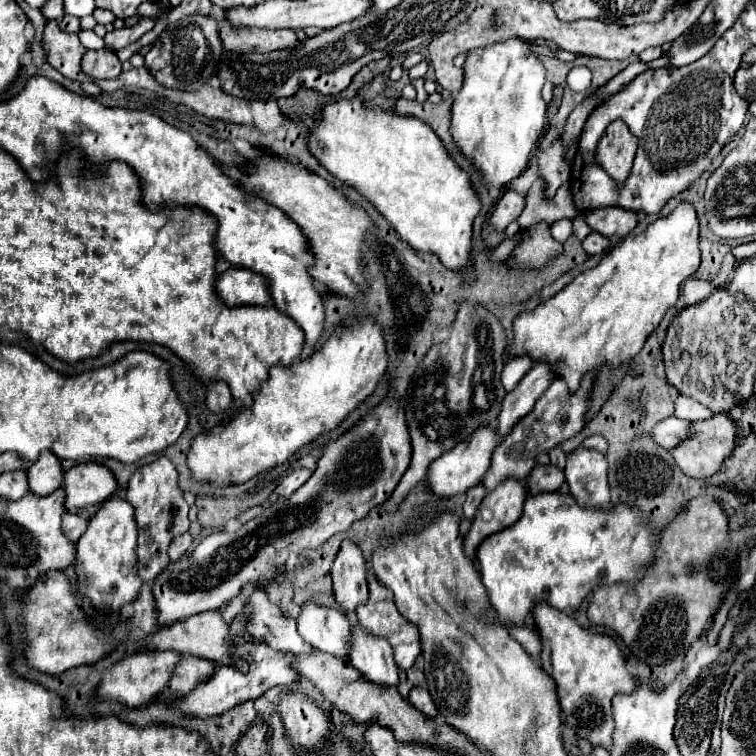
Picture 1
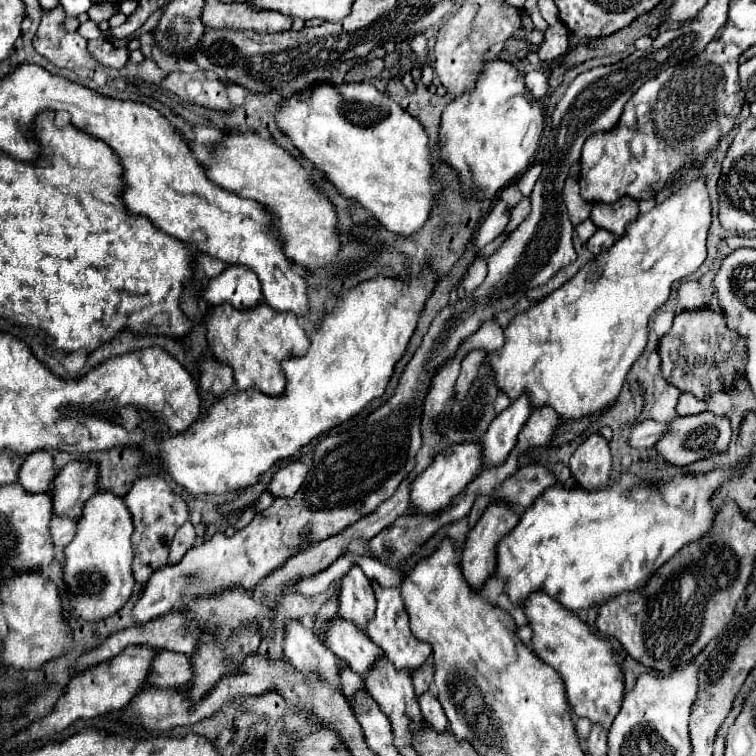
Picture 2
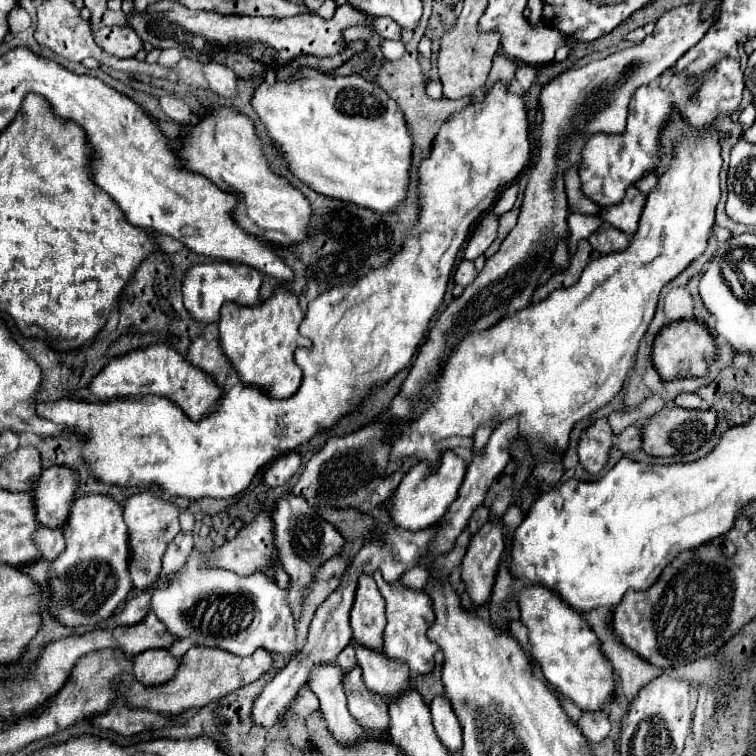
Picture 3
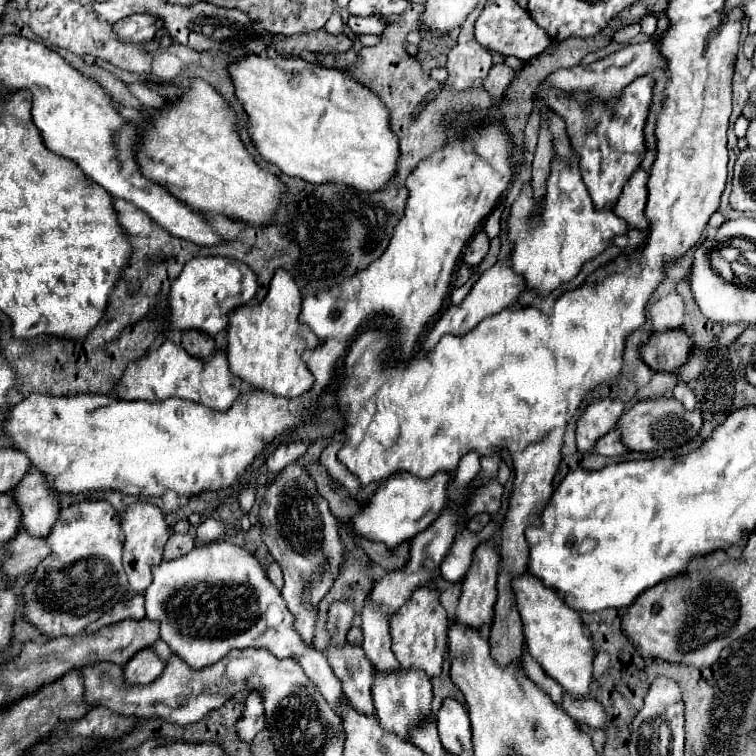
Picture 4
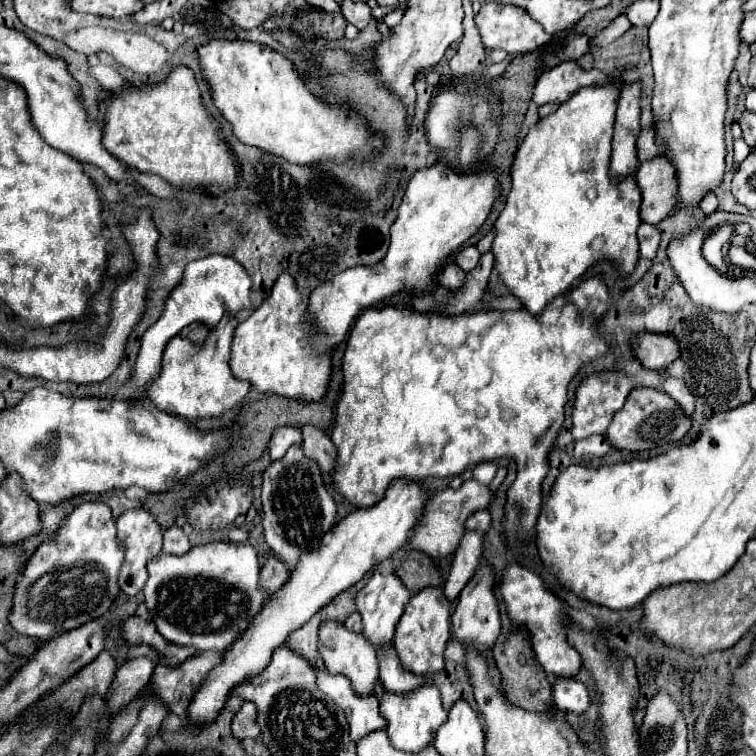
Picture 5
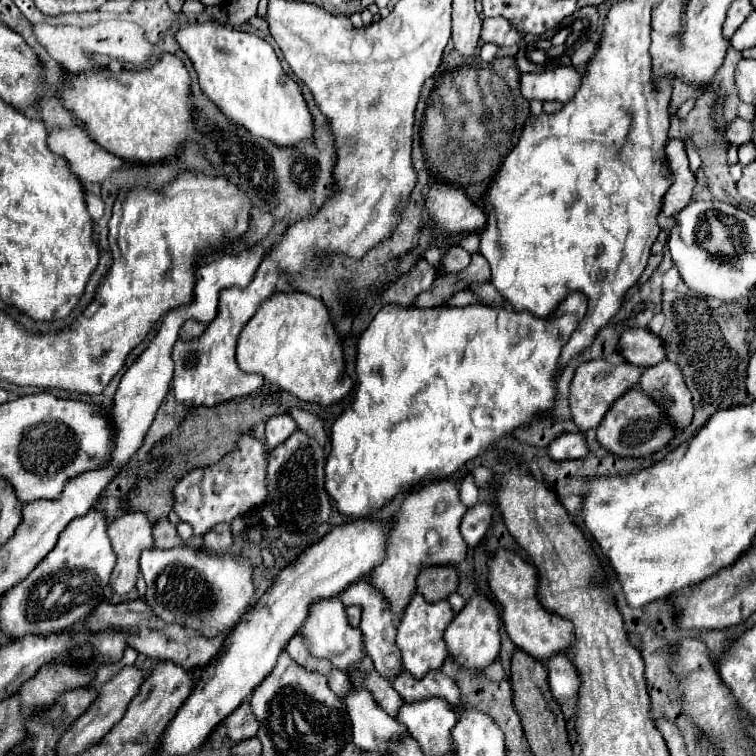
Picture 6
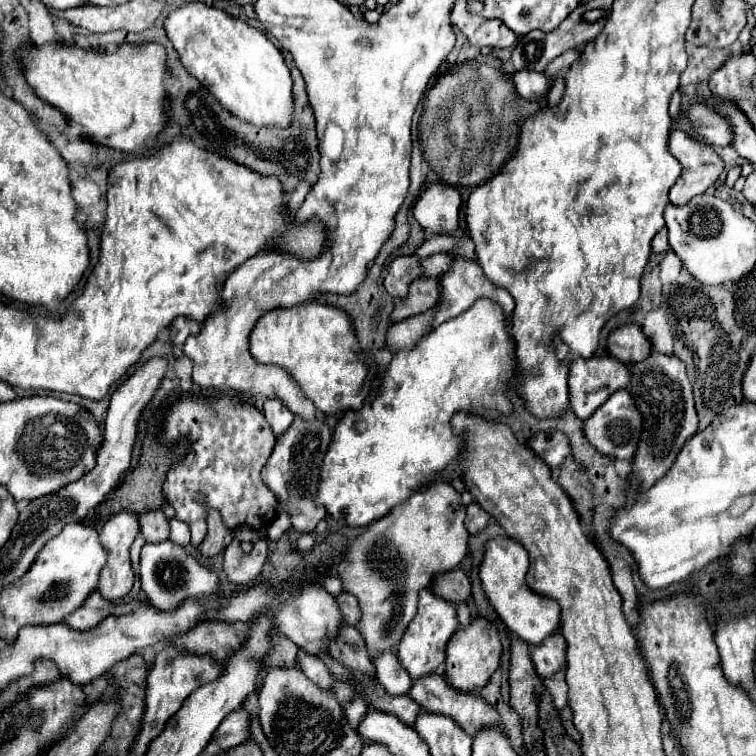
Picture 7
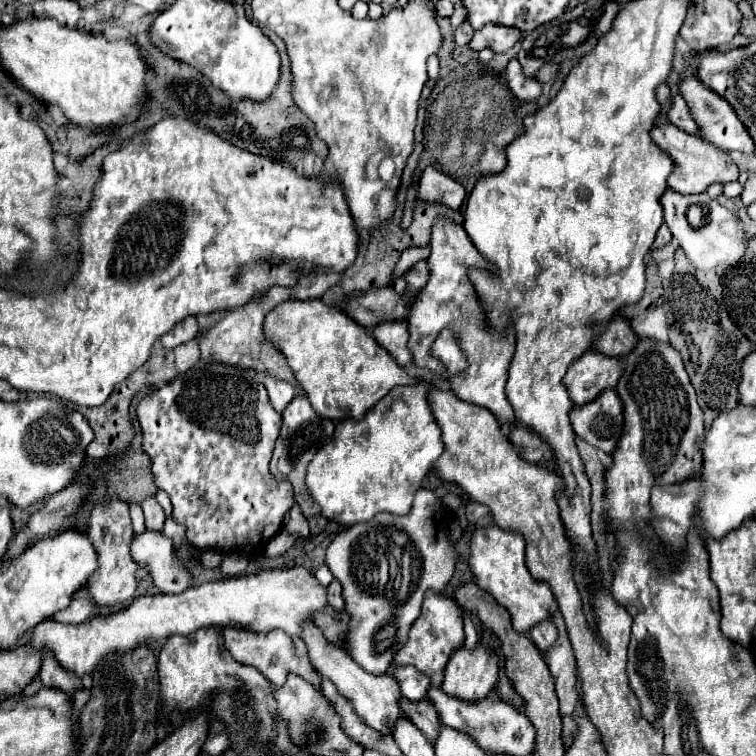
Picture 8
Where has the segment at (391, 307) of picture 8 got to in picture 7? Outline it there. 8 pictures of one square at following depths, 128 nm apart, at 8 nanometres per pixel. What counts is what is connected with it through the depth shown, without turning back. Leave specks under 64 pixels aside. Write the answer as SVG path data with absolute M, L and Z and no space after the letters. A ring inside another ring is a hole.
M418 278L410 284L408 296L404 300L394 302L394 310L390 314L390 322L400 322L410 316L418 316L428 308L434 308L442 294L440 278Z

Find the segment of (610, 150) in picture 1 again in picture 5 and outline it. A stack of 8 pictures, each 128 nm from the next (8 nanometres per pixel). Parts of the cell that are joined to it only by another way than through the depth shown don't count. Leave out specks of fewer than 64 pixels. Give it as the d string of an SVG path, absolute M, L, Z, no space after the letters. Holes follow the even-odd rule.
M662 156L642 162L636 172L636 184L642 194L640 218L657 226L670 214L670 198L674 198L674 170L662 162Z

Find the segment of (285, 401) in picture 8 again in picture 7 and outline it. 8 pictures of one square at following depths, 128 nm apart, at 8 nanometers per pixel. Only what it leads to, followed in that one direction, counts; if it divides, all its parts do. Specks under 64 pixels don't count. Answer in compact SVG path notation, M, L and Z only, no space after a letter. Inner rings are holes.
M266 400L262 410L264 410L264 416L266 416L274 436L284 434L294 420L294 414L290 414L290 410L286 410L286 406L282 406L280 402L274 402L274 400Z

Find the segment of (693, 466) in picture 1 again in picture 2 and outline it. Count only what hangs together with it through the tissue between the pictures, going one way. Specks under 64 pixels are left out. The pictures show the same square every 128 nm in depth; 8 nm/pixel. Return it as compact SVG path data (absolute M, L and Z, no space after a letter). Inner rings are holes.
M702 412L698 416L680 416L670 422L668 432L658 442L656 450L674 466L690 466L714 454L724 454L730 442L730 422L724 416L716 416L712 412Z

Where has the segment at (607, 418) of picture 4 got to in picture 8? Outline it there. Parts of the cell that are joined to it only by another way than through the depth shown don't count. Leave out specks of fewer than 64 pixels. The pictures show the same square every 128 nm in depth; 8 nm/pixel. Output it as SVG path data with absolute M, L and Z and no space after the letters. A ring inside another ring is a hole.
M590 350L568 366L564 384L574 404L584 406L588 402L594 402L606 388L616 386L622 372L624 364L618 358L604 356L598 350Z

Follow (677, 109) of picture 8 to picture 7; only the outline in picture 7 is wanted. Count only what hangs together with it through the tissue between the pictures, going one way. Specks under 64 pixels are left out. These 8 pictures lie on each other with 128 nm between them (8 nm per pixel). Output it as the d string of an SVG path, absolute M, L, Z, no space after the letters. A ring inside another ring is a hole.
M692 104L688 110L688 118L696 124L698 134L702 134L708 140L708 144L716 144L716 146L732 144L734 132L724 116L716 112L706 112L702 104Z

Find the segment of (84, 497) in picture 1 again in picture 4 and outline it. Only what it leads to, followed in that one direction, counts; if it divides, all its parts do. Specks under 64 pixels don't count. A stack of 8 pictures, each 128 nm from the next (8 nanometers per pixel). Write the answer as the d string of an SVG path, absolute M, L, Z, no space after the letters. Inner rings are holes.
M30 470L14 490L18 506L22 506L24 528L34 536L48 536L60 514L60 494L54 492L44 472Z

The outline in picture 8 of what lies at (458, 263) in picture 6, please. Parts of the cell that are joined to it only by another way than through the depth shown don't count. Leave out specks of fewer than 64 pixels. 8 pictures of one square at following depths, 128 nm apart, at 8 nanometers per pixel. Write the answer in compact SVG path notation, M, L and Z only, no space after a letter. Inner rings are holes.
M420 260L416 262L408 272L406 272L406 280L408 280L408 288L412 290L420 290L426 286L430 278L430 268L428 268L428 262L426 260Z

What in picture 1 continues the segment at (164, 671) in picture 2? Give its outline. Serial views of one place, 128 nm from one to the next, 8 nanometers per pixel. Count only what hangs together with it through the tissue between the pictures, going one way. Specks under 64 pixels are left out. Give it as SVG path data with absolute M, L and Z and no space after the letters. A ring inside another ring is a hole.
M182 656L182 662L178 662L178 670L174 670L174 678L170 680L168 688L180 696L188 696L198 684L208 682L210 674L214 674L214 664L208 660Z

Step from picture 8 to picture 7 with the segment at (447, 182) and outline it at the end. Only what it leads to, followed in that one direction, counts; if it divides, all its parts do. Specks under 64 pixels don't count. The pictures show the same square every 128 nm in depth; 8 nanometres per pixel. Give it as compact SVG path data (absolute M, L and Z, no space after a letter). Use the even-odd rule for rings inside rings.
M430 184L414 204L414 218L432 236L452 236L458 228L460 194L446 184Z

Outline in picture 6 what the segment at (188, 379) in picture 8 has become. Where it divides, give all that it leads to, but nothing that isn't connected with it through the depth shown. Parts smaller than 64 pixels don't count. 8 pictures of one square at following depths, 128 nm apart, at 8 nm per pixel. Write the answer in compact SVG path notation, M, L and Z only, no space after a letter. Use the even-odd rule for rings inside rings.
M246 434L234 452L226 454L220 462L208 468L188 472L174 488L174 512L182 522L188 522L194 536L204 536L216 524L230 524L236 516L244 516L250 508L262 506L266 490L266 446L254 436Z

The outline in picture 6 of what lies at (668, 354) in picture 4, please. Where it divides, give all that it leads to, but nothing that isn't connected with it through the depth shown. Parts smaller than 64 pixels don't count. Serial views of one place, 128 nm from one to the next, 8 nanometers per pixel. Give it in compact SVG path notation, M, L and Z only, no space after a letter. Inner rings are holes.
M632 328L620 336L620 354L634 366L654 366L666 360L666 348L658 336L646 328Z

